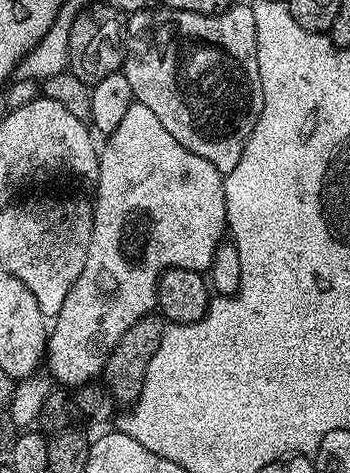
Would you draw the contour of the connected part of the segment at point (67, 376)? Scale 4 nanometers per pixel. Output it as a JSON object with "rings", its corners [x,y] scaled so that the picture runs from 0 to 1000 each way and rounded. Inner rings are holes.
{"rings":[[[374,218],[343,260],[343,268],[331,268],[331,277],[311,281],[300,298],[303,315],[297,307],[280,336],[274,368],[280,419],[266,419],[263,425],[269,478],[263,480],[263,505],[251,522],[251,548],[240,548],[240,573],[229,573],[229,590],[217,590],[217,598],[206,598],[206,615],[194,615],[194,632],[183,632],[183,649],[171,649],[166,668],[151,672],[126,748],[126,772],[143,778],[137,782],[140,795],[163,812],[169,805],[171,812],[189,814],[177,818],[251,814],[271,801],[289,799],[309,751],[331,734],[343,708],[354,708],[354,700],[366,700],[366,691],[377,691],[377,683],[389,683],[389,674],[426,670],[443,660],[451,643],[451,592],[460,590],[463,579],[480,569],[597,571],[606,548],[623,535],[623,520],[634,516],[651,493],[646,474],[646,385],[637,366],[617,353],[606,353],[606,345],[594,345],[594,336],[571,336],[571,328],[549,328],[549,319],[514,311],[514,302],[503,302],[503,294],[491,294],[491,285],[480,285],[480,277],[469,277],[469,260],[457,260],[457,252],[446,252],[446,243],[434,243],[434,235],[423,235],[423,226]]]}

